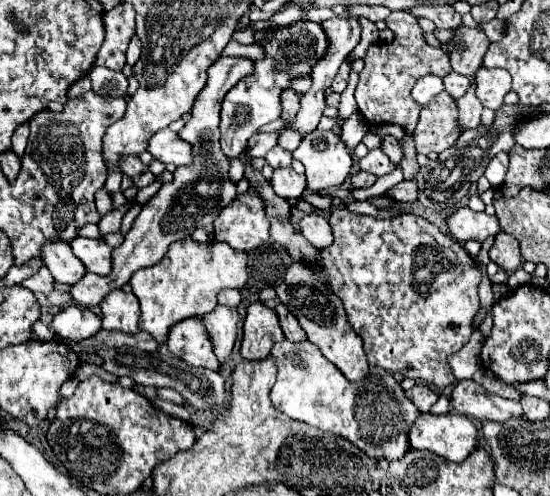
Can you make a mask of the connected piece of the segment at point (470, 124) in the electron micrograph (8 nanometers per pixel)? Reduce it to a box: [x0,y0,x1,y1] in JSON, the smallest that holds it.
[458,81,482,129]

